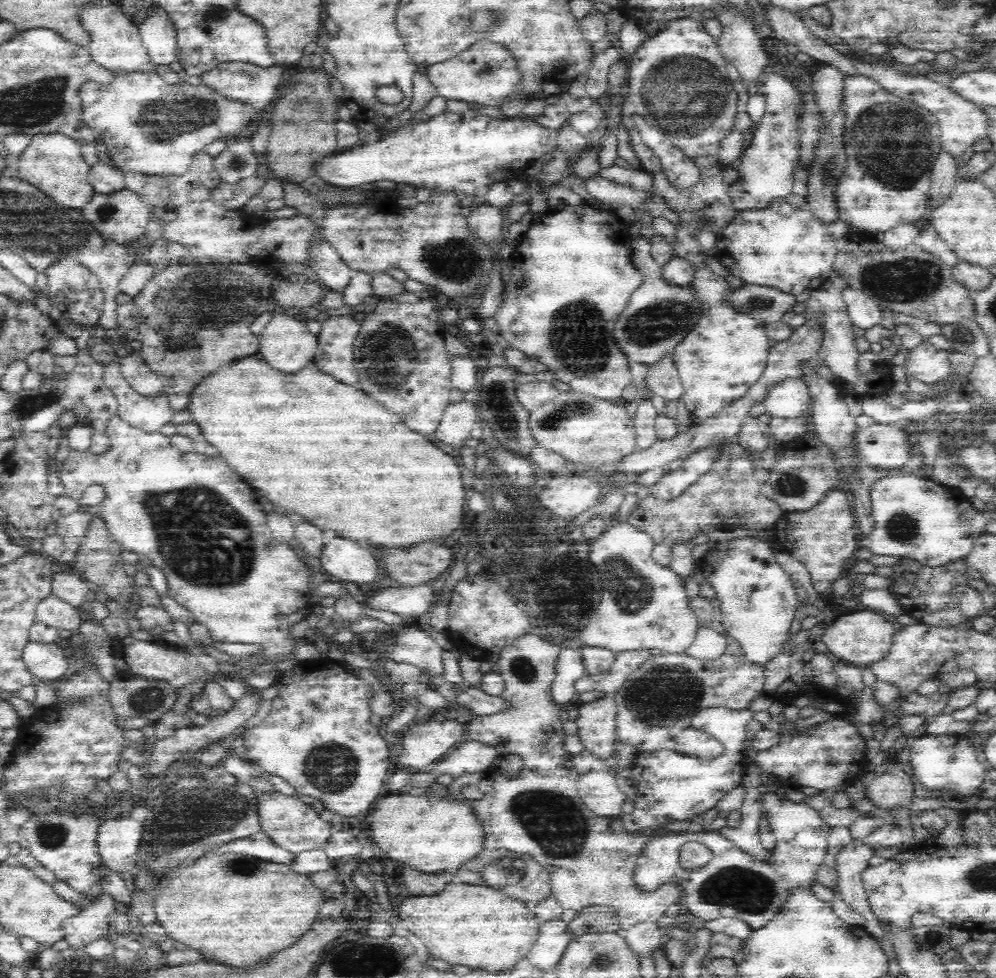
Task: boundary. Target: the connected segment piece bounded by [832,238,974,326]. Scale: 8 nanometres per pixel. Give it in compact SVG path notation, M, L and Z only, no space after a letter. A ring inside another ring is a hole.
M854 238L844 240L846 250L838 250L834 256L832 270L836 276L840 276L848 286L856 288L858 292L868 294L872 300L880 304L884 312L898 312L908 314L914 318L926 318L932 322L938 322L938 326L954 324L958 320L970 318L974 312L974 304L970 298L970 290L956 282L952 268L942 264L934 254L918 248L916 244L904 246L904 248L888 248L876 242L874 246L880 246L880 250L860 250L860 242ZM852 244L852 246L848 246Z

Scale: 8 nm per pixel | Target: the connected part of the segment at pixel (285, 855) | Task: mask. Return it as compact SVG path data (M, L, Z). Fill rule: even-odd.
M258 832L246 840L238 840L238 842L230 842L226 846L222 846L220 850L214 852L234 852L234 854L248 854L248 856L258 856L266 862L276 862L276 864L286 864L292 866L296 856L284 848L280 848L278 844L274 844L266 834Z

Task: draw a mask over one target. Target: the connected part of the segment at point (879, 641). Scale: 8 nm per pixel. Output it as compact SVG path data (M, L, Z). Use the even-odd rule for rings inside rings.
M860 610L860 612L844 614L844 616L836 618L834 622L830 622L828 628L824 630L824 644L834 654L834 658L838 656L846 664L864 668L864 666L872 666L888 656L892 634L894 634L894 626L888 616L882 616L880 612L872 612L872 610Z

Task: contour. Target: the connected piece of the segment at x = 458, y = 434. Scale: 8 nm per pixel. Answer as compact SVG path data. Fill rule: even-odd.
M456 402L444 412L444 418L436 430L436 438L450 448L464 448L466 440L472 438L474 422L480 420L476 404L472 402Z

